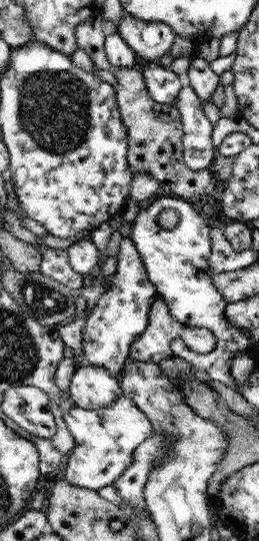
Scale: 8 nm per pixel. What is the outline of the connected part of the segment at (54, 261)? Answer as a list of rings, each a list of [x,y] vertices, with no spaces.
[[[44,247],[42,255],[43,262],[39,269],[42,273],[70,287],[75,293],[81,290],[84,286],[84,277],[72,270],[67,250]]]

